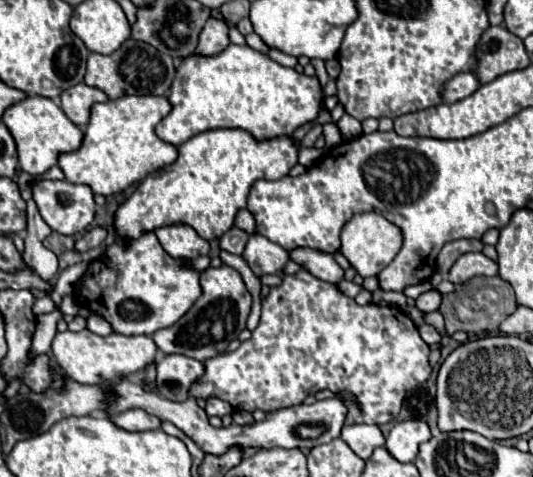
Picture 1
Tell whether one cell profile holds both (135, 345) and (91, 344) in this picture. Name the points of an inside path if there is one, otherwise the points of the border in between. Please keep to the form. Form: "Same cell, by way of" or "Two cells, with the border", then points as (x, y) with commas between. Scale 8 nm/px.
Same cell, by way of (110, 350)

